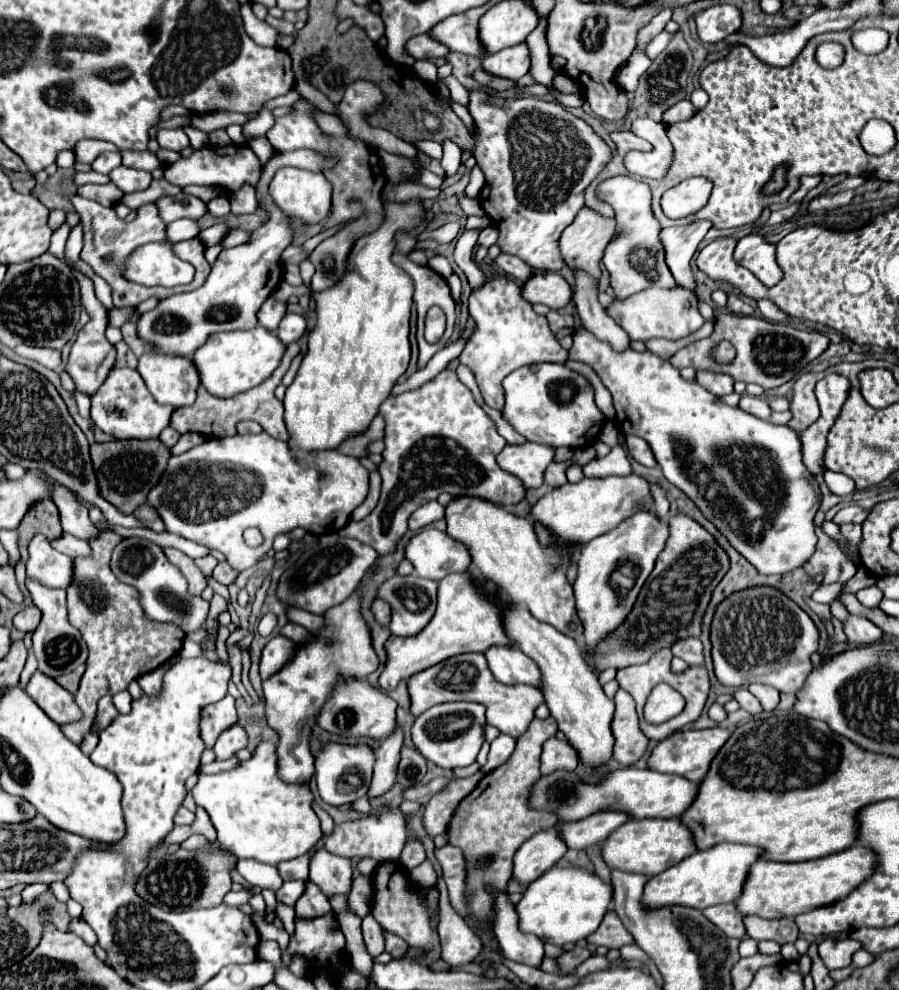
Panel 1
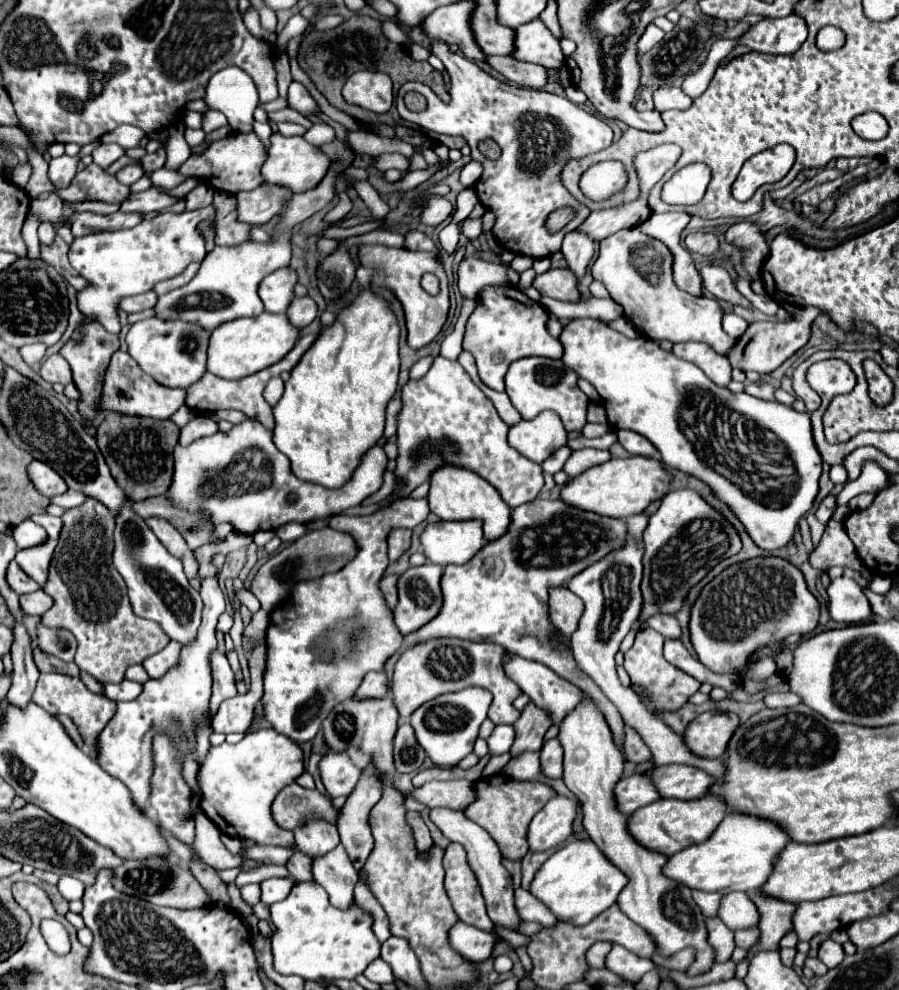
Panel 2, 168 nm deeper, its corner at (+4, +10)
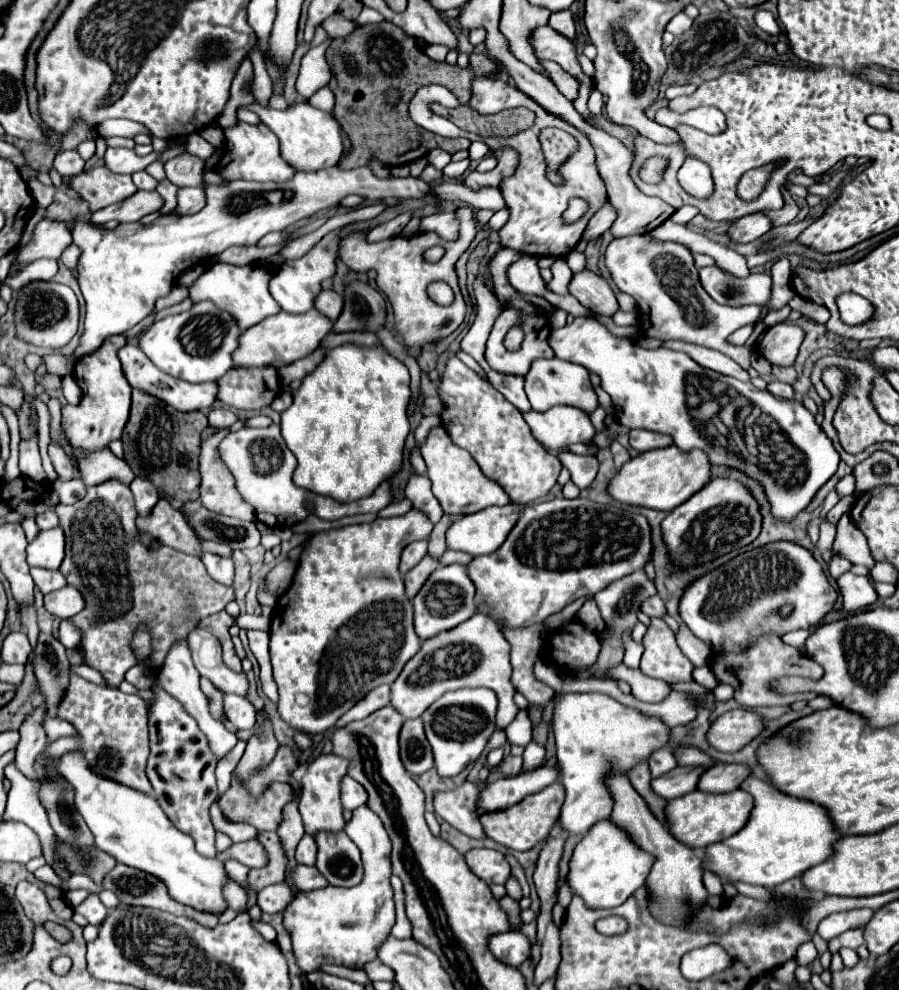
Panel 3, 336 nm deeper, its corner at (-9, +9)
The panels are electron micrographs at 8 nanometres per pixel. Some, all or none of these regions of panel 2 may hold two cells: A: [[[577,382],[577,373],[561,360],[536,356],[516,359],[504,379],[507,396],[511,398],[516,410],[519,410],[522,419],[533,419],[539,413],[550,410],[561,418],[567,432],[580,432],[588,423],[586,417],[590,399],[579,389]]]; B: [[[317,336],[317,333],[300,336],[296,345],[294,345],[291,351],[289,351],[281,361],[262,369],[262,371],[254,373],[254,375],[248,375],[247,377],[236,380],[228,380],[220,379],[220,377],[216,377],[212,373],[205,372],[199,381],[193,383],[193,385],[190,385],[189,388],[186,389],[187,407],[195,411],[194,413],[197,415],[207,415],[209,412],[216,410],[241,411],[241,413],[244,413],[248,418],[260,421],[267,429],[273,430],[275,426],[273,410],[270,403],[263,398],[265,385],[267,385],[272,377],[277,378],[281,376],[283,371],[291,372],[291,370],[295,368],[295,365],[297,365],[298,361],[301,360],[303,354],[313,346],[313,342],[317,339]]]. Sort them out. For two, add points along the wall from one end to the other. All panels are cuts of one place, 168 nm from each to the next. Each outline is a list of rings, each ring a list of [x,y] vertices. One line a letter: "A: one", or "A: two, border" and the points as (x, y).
A: one
B: one

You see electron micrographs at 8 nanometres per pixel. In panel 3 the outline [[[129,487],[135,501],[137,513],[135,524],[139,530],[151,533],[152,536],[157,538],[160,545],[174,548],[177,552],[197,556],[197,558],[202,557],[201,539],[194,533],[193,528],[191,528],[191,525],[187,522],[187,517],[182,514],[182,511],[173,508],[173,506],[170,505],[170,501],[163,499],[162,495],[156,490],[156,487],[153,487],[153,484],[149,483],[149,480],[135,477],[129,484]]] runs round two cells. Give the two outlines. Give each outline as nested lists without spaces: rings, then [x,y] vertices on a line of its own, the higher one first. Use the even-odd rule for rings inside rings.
[[[135,477],[129,487],[135,501],[137,517],[143,518],[151,515],[152,509],[156,507],[158,500],[162,497],[156,487],[153,487],[149,480],[139,477]]]
[[[158,500],[148,517],[137,517],[135,524],[139,530],[151,533],[160,545],[174,548],[177,552],[184,552],[201,558],[203,554],[201,539],[194,533],[187,522],[187,517],[170,505],[170,501]]]

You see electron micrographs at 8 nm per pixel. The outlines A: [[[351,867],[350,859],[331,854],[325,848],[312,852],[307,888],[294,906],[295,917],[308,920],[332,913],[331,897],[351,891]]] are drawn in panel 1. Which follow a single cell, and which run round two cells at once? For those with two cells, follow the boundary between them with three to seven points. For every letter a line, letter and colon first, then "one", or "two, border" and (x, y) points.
A: two, border (309, 880), (318, 889), (329, 900)

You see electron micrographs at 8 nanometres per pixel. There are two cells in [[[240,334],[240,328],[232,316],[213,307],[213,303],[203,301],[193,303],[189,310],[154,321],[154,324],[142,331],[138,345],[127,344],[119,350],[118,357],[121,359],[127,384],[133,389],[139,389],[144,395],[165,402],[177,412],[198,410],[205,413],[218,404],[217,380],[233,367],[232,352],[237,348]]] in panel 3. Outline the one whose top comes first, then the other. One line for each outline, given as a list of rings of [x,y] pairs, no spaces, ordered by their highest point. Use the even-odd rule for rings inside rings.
[[[203,301],[203,303],[193,303],[189,310],[154,321],[154,324],[142,331],[137,346],[154,366],[173,378],[191,383],[217,382],[233,367],[232,352],[237,348],[240,334],[240,328],[237,327],[232,316],[213,307],[213,303]]]
[[[127,344],[118,354],[121,359],[121,365],[127,384],[133,389],[139,389],[144,395],[154,397],[154,399],[161,400],[168,404],[169,407],[174,408],[177,412],[193,412],[195,410],[207,412],[211,407],[216,406],[217,382],[201,382],[191,383],[173,378],[165,374],[152,364],[148,356],[140,351],[139,346]]]

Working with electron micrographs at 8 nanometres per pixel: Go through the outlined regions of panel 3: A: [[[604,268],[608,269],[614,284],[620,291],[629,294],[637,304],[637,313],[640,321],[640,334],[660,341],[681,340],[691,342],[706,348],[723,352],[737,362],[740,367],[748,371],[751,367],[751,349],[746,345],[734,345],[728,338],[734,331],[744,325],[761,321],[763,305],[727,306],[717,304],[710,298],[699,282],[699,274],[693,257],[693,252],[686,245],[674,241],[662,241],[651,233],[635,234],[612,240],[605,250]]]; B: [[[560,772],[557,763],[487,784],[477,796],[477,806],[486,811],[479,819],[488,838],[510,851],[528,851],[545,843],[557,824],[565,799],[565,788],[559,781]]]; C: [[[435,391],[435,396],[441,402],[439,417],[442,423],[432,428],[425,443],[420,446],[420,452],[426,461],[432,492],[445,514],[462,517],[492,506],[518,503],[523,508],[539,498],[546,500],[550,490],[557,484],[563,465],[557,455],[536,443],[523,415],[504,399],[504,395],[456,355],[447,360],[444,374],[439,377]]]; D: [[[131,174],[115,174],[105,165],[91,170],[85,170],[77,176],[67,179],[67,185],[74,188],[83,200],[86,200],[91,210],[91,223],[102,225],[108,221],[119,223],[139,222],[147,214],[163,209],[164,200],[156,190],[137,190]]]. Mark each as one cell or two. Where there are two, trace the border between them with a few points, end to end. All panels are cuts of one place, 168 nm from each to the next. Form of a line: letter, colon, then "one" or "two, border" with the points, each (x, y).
A: one
B: two, border (558, 781), (553, 781), (540, 791), (530, 793), (504, 809), (486, 812)
C: two, border (441, 425), (449, 440), (453, 444), (465, 449), (479, 468), (496, 481), (513, 502)
D: two, border (137, 191), (118, 203), (112, 203), (91, 212)

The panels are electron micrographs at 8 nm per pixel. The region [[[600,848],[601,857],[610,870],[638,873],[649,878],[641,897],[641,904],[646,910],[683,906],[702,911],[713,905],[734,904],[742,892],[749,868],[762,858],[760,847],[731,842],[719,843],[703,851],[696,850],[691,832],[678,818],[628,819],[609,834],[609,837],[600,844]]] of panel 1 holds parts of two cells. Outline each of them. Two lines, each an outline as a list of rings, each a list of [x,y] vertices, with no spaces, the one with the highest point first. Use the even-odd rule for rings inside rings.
[[[678,818],[628,819],[600,844],[601,857],[610,870],[638,873],[651,878],[695,853],[691,832]]]
[[[731,842],[719,843],[703,851],[695,850],[683,861],[649,878],[644,885],[641,904],[646,910],[683,906],[698,911],[713,905],[734,904],[742,892],[749,868],[760,858],[760,847]]]

